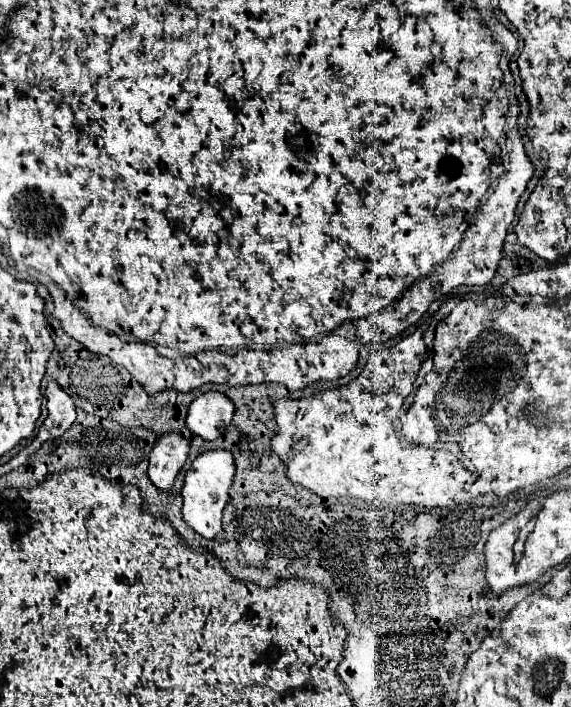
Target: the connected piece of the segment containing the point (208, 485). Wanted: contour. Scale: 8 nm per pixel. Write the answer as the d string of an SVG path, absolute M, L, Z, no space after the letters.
M224 449L204 451L204 455L198 455L192 467L186 471L186 479L182 487L184 521L206 539L216 537L222 529L222 509L226 507L228 489L232 485L234 473L236 473L234 455L230 455L230 451L224 451Z

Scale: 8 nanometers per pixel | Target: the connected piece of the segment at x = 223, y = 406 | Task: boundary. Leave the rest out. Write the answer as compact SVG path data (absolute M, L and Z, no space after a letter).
M208 391L190 403L186 427L198 437L214 441L222 435L224 427L232 423L232 417L234 403L218 391Z

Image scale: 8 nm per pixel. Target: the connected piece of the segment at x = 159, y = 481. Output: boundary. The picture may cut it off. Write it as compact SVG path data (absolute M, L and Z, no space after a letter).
M166 433L156 439L150 453L148 477L160 491L168 491L172 487L178 471L186 463L188 449L188 441L178 433Z

